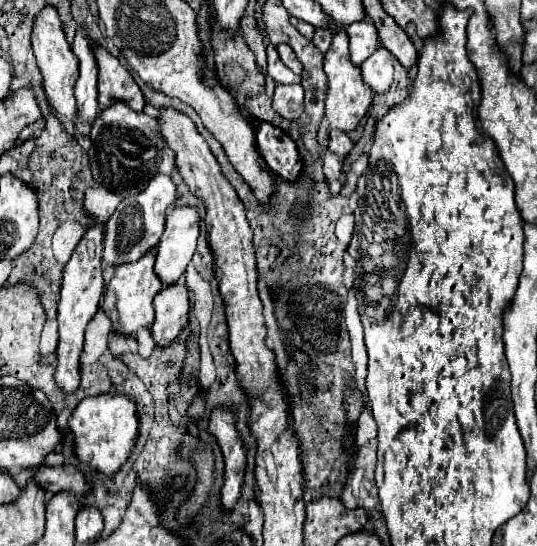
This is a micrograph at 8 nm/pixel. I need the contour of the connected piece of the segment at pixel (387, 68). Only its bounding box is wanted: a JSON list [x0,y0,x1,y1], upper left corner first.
[361,48,395,94]

